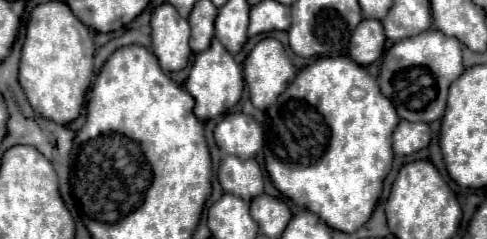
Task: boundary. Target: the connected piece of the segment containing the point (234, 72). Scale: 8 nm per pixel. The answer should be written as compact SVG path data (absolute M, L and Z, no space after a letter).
M214 37L210 47L194 57L194 63L190 67L190 73L188 73L184 87L194 97L196 117L200 121L214 119L238 103L238 99L242 95L242 87L244 87L242 67L234 61L234 57L228 53L228 49Z

